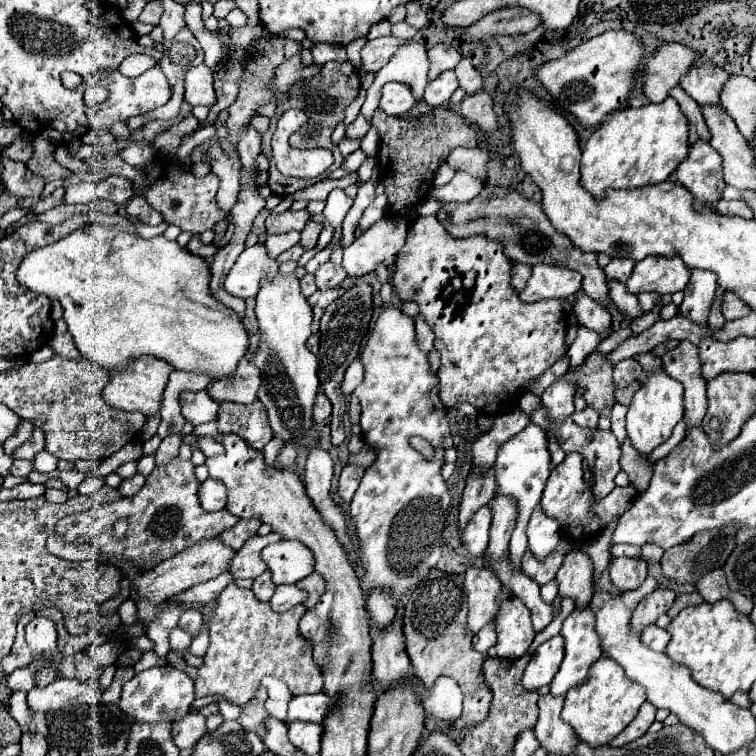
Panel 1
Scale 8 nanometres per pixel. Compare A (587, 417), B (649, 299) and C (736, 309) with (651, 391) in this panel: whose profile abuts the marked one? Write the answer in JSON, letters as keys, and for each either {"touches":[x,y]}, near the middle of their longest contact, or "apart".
{"A":"apart","B":"apart","C":"apart"}

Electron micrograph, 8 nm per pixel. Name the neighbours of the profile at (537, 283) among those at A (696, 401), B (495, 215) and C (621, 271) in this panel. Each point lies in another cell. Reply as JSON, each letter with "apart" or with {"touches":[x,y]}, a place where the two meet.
{"A":"apart","B":{"touches":[563,267]},"C":"apart"}

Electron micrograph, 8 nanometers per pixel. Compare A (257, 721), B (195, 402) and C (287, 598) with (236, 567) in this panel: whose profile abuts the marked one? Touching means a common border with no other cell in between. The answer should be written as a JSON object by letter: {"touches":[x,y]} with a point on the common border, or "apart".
{"A":"apart","B":"apart","C":"apart"}

